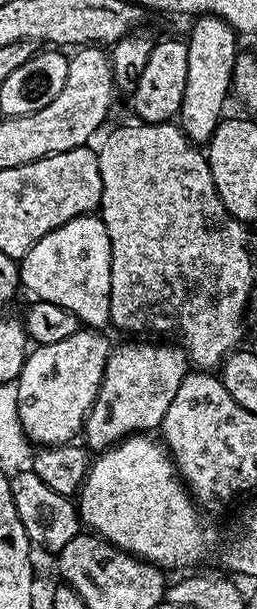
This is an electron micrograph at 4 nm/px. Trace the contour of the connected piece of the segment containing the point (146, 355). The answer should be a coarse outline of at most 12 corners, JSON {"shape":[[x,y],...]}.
{"shape":[[177,344],[113,350],[86,416],[94,451],[157,430],[188,372]]}

